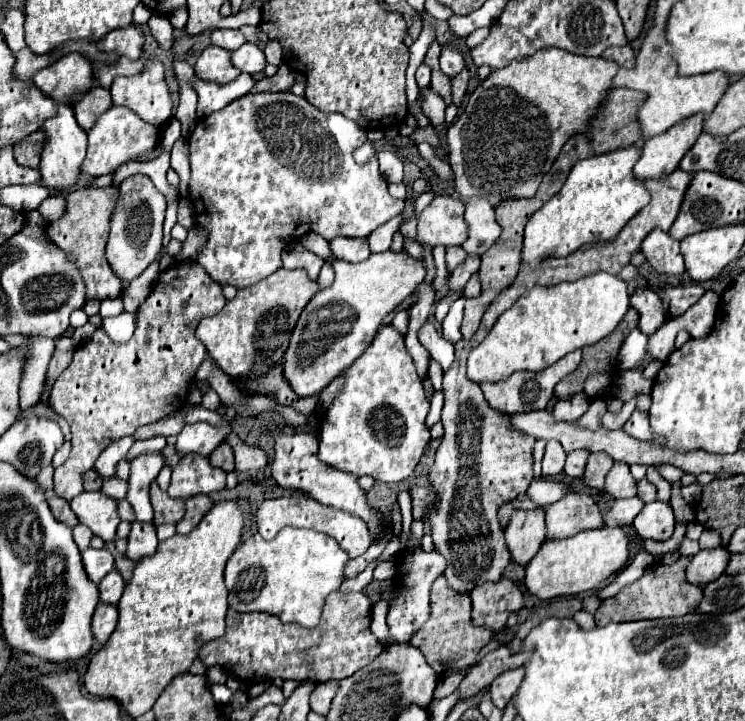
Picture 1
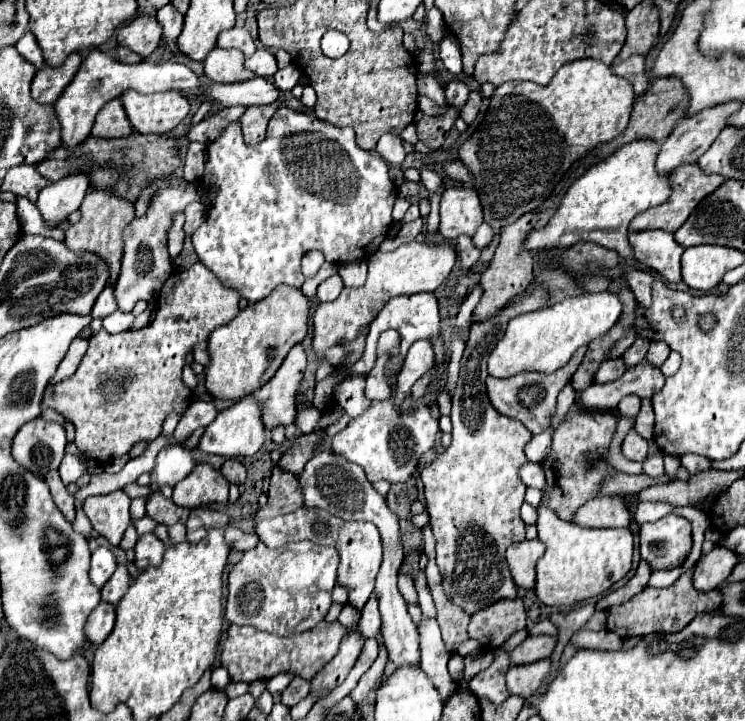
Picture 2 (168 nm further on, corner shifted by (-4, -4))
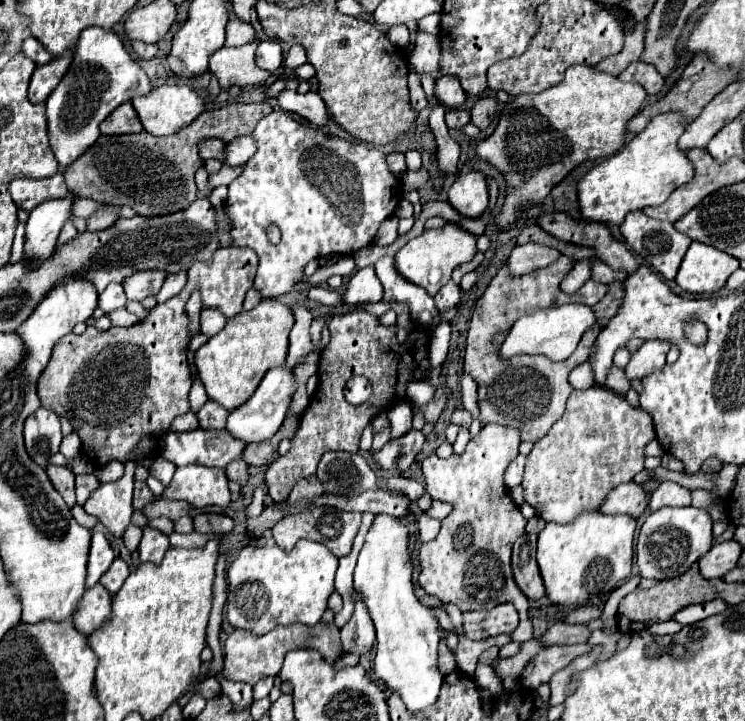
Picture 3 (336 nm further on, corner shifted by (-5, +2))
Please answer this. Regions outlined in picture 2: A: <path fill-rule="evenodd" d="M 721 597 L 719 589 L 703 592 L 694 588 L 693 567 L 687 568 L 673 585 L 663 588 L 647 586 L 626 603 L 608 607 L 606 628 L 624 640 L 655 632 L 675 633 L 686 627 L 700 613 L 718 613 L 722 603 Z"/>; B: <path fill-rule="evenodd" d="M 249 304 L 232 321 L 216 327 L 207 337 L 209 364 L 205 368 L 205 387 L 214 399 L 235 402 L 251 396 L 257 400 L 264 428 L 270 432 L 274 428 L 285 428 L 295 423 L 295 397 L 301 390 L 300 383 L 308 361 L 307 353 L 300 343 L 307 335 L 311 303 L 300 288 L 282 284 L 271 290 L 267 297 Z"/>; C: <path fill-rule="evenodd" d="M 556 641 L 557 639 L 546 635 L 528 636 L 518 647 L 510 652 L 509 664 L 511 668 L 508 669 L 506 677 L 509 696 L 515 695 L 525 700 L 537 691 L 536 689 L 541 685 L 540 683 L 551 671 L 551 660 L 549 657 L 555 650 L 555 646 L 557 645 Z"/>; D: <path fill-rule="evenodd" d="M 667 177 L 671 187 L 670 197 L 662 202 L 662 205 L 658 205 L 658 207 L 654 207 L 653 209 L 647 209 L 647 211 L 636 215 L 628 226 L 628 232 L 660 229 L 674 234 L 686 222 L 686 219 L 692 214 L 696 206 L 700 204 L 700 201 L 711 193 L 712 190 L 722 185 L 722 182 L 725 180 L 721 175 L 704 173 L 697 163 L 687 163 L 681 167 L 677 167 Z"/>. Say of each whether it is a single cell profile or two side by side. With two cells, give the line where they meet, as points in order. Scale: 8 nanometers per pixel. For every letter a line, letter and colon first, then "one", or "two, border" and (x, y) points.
A: one
B: two, border (299, 344), (297, 343), (285, 355), (279, 367), (269, 379), (249, 395)
C: two, border (548, 658), (541, 658), (528, 664), (511, 666)
D: one

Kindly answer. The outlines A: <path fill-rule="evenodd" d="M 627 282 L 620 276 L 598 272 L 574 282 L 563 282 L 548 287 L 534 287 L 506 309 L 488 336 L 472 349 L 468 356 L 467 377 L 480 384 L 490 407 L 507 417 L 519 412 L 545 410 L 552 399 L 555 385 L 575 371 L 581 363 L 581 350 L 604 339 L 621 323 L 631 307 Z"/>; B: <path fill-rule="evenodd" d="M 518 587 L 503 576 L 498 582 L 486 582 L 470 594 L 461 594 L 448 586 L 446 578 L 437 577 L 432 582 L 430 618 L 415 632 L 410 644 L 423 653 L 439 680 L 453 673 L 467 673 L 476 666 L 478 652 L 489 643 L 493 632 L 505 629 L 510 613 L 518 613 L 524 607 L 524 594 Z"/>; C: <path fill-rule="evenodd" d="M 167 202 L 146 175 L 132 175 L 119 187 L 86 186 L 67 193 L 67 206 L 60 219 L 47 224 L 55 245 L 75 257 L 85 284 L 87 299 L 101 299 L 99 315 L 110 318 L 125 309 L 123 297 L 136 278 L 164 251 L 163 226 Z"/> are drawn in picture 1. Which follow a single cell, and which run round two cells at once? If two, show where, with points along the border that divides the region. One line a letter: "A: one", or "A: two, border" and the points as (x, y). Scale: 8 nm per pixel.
A: two, border (580, 350), (571, 350), (539, 371), (515, 370), (501, 380), (485, 380), (480, 384)
B: two, border (469, 594), (471, 604), (470, 621), (477, 626), (486, 626), (493, 631)
C: two, border (119, 187), (104, 254), (121, 282), (121, 289), (116, 296), (101, 300)

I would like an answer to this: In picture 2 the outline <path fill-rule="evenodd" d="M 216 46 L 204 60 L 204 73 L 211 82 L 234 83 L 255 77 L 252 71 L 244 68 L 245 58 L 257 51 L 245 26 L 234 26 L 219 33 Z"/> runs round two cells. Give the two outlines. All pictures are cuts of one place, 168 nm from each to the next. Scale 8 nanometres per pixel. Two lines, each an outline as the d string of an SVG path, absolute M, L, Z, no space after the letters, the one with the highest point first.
M234 26L232 29L219 33L216 46L224 50L242 51L245 58L250 57L250 54L254 54L257 51L257 45L245 26Z
M214 48L204 60L204 73L206 78L215 83L247 81L255 74L244 68L244 62L242 51Z

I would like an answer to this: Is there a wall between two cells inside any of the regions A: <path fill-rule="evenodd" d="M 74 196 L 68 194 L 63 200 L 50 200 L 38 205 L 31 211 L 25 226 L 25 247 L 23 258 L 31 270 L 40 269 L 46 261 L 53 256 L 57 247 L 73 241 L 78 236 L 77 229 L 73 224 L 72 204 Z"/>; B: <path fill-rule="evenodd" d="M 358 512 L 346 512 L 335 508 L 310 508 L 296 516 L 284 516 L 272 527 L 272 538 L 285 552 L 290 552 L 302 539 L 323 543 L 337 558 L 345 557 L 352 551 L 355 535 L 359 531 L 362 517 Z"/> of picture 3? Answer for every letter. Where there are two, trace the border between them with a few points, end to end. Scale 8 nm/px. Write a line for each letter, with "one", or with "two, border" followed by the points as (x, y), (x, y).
A: two, border (72, 215), (63, 224), (58, 234), (57, 246)
B: one

